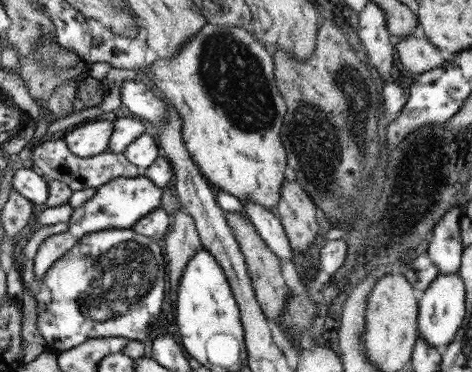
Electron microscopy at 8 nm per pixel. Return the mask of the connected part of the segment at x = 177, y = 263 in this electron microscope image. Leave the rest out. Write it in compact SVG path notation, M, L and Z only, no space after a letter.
M177 210L172 216L169 231L165 239L165 255L169 259L170 269L170 298L174 308L177 307L177 286L181 274L189 259L201 249L201 240L195 228L195 220L191 215Z

